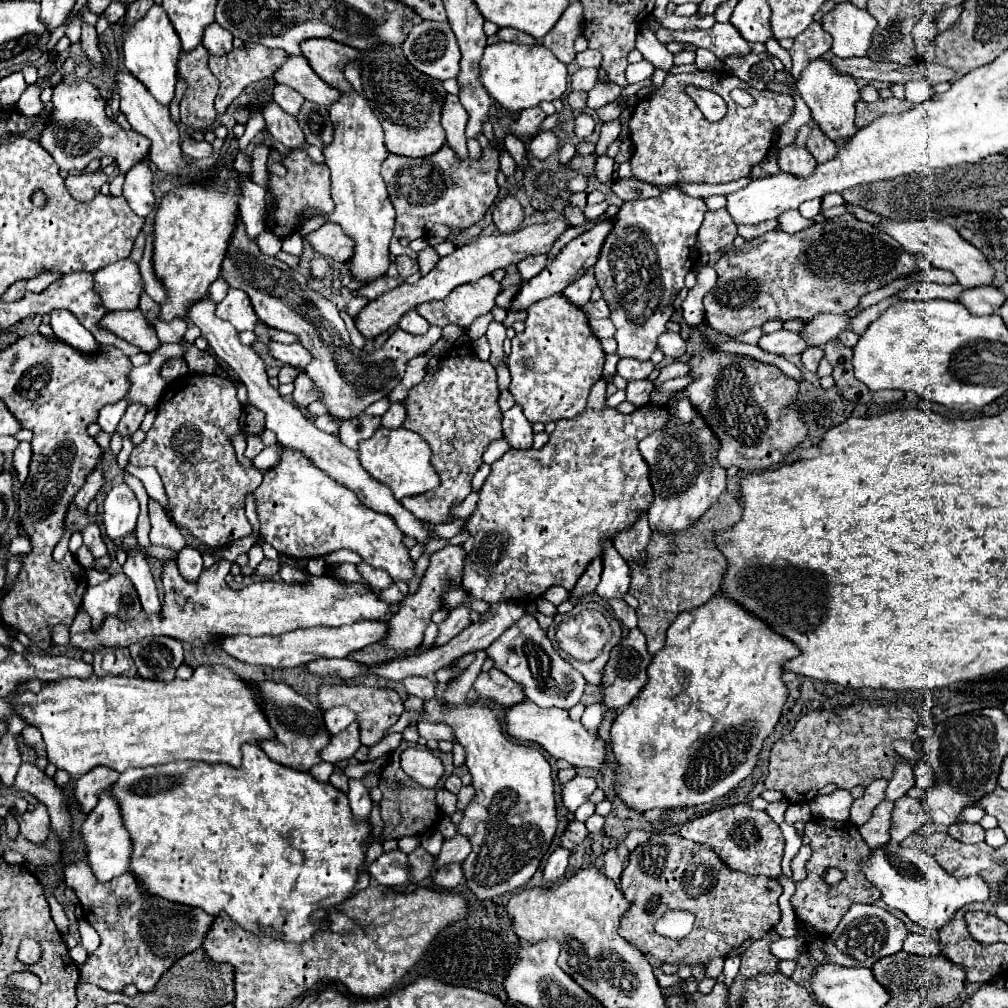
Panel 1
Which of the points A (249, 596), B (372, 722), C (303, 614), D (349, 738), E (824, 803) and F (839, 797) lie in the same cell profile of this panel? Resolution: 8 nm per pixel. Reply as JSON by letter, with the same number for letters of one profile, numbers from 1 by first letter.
{"A":1,"B":2,"C":1,"D":3,"E":4,"F":4}

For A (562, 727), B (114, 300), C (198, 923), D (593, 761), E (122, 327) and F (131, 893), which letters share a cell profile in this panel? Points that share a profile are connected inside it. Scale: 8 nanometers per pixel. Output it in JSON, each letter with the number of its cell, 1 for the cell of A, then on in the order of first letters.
{"A":1,"B":2,"C":3,"D":1,"E":4,"F":3}

